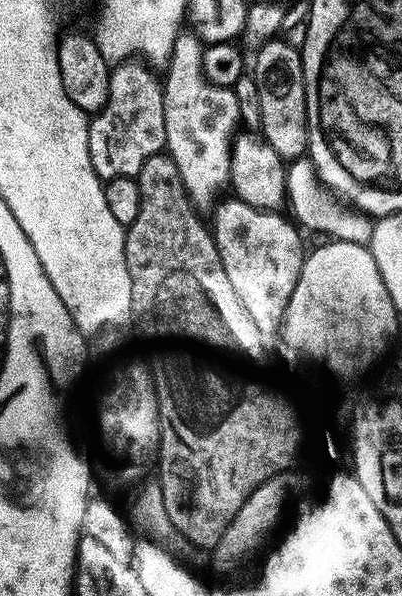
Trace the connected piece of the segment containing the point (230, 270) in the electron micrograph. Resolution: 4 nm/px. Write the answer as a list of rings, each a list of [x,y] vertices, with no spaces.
[[[238,199],[230,200],[224,200],[214,210],[213,224],[215,246],[219,249],[225,275],[229,275],[234,294],[259,333],[266,335],[275,328],[276,332],[284,320],[305,260],[305,250],[299,242],[300,230],[279,217],[283,215],[278,212],[254,209]]]

